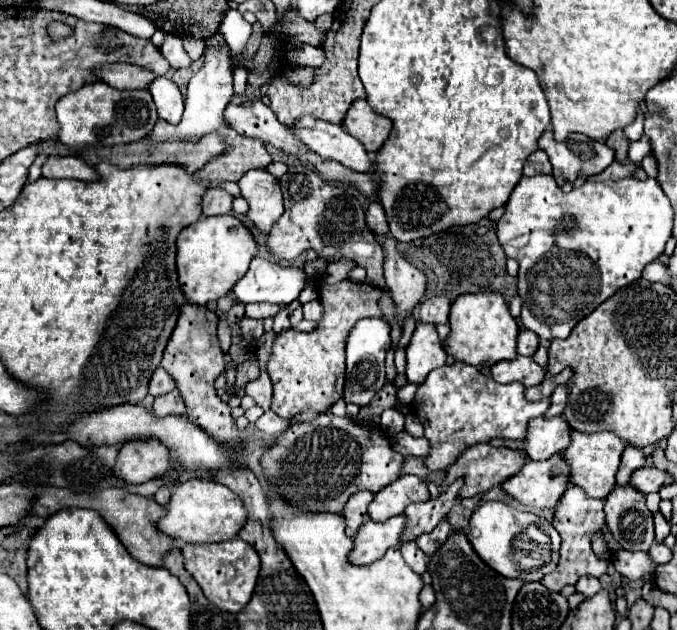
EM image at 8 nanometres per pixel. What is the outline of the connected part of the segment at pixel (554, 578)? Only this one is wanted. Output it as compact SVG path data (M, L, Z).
M569 484L569 488L559 498L559 504L555 506L555 516L553 516L551 524L561 534L563 542L561 542L561 560L559 560L557 568L541 580L541 584L545 588L549 588L551 592L561 592L563 586L577 584L577 580L581 576L587 576L587 574L603 576L607 572L607 562L599 560L591 550L591 536L605 526L603 500L589 498L589 496L585 496L585 492L581 492L581 488L575 488L573 484Z

